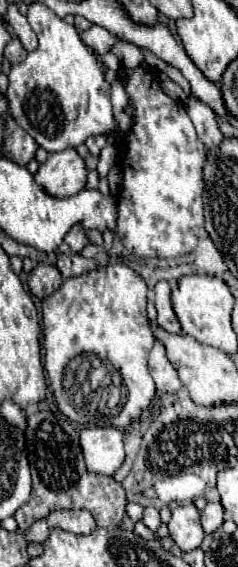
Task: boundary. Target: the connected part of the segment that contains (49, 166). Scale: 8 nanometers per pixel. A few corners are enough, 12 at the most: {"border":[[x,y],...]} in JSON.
{"border":[[76,150],[48,156],[34,174],[54,198],[84,190],[86,166]]}

